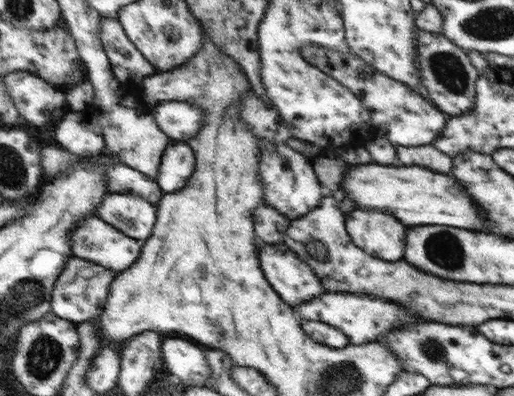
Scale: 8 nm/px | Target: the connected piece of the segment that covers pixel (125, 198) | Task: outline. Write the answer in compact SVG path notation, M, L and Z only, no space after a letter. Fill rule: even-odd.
M137 192L110 193L98 208L97 215L129 236L147 241L155 234L157 206Z

